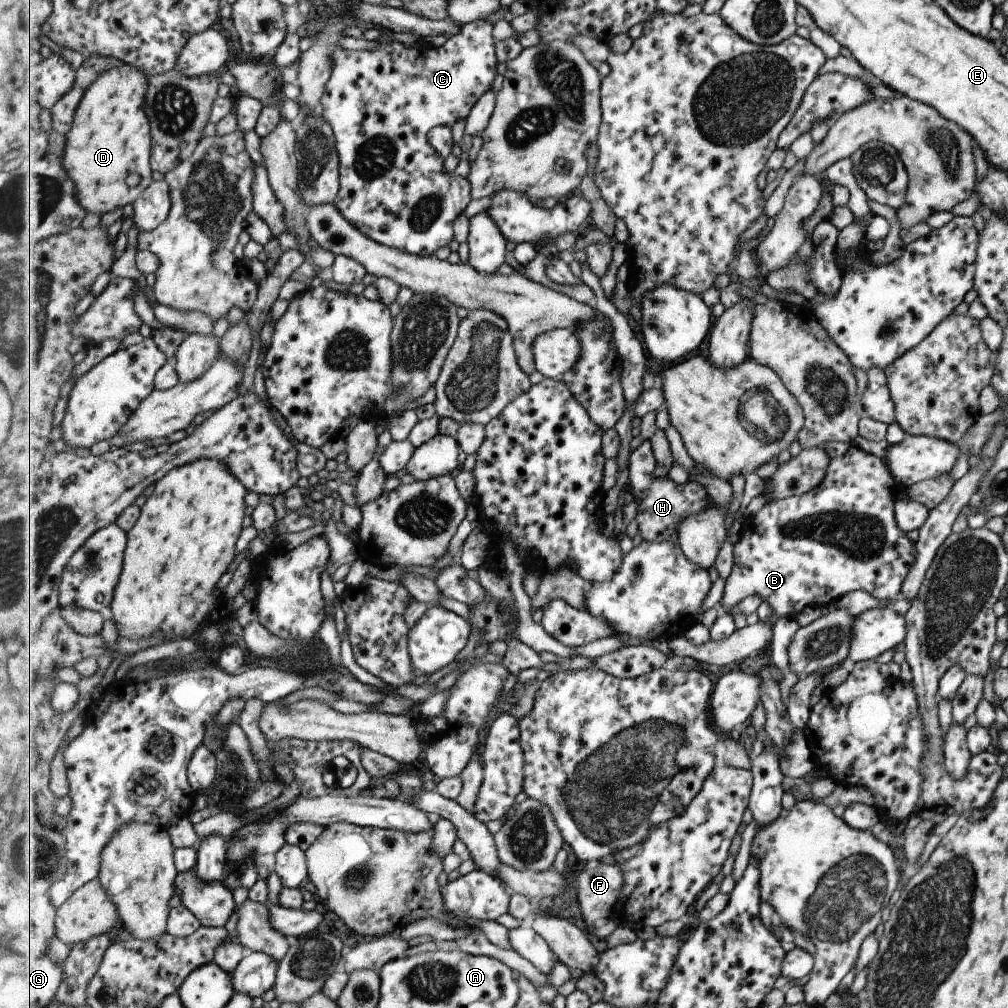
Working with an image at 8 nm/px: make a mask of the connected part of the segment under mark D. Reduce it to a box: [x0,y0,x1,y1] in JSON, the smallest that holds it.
[63,63,154,216]

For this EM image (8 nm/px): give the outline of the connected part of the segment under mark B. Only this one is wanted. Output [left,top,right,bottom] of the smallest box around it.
[720,442,915,623]

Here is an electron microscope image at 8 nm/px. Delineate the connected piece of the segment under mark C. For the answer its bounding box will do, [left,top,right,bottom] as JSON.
[320,19,498,256]

